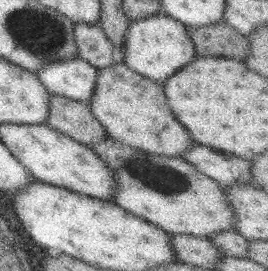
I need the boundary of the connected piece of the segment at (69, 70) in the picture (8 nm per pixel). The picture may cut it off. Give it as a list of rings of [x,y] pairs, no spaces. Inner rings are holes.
[[[75,56],[68,60],[50,61],[35,74],[50,94],[88,103],[94,90],[96,67]]]

